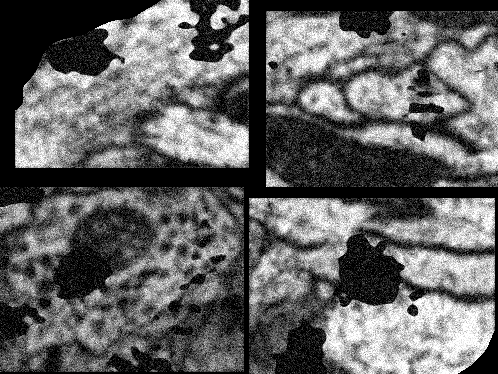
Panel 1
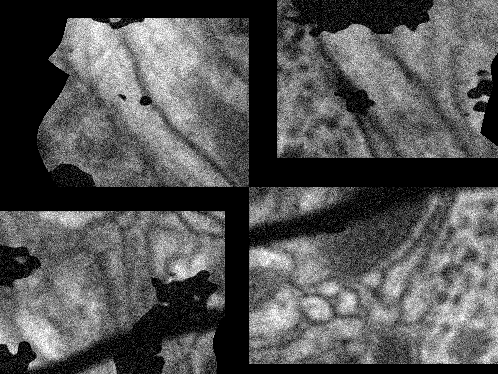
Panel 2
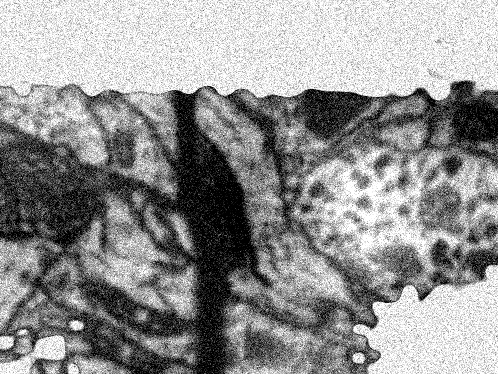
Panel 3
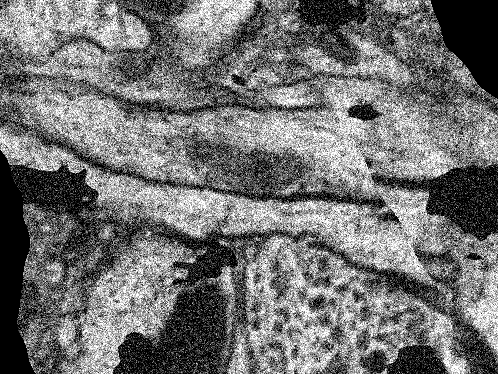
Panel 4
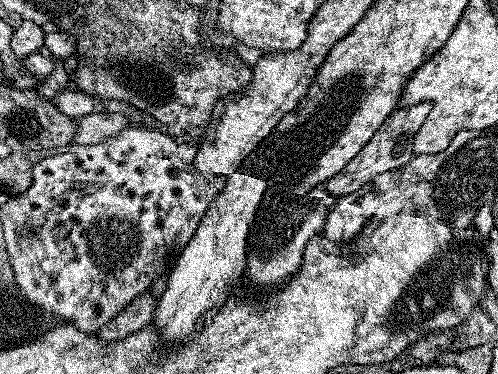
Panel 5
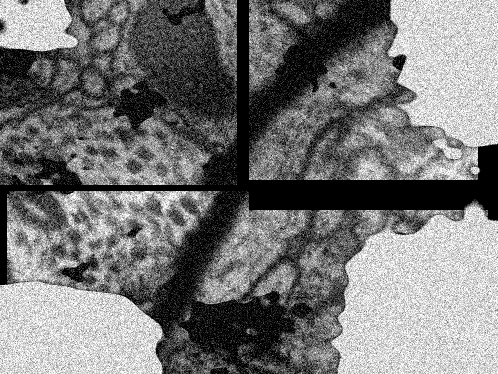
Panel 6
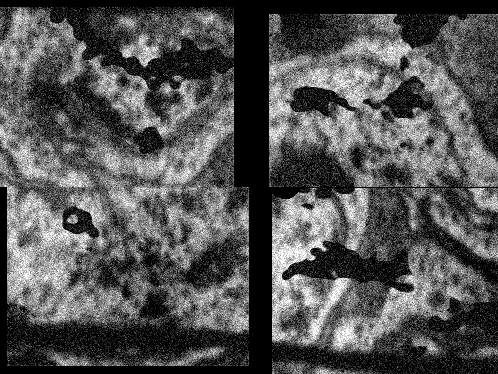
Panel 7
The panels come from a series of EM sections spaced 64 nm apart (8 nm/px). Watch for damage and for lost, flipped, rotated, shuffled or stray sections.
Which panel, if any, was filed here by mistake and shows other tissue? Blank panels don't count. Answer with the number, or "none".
7

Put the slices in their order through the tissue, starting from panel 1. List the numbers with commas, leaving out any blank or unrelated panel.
1, 5, 3, 2, 4, 6

